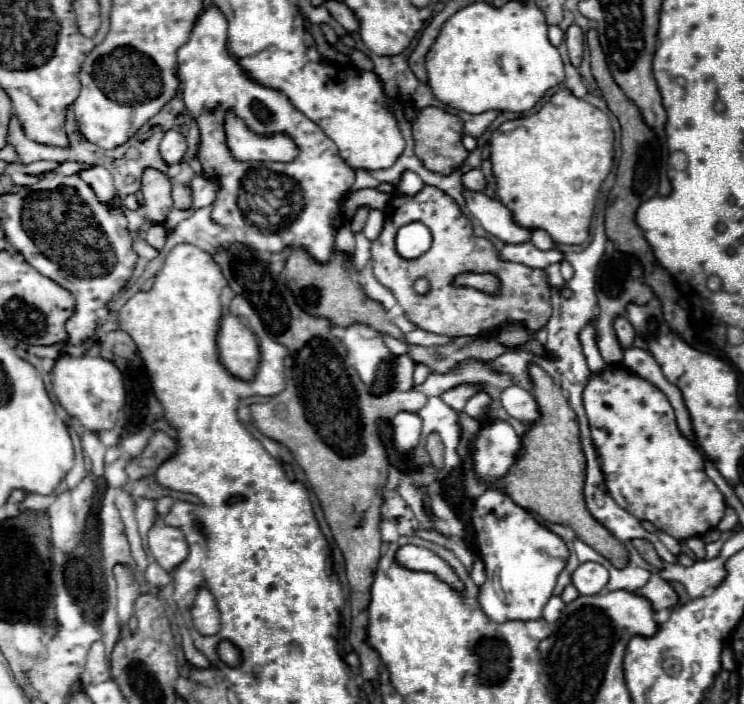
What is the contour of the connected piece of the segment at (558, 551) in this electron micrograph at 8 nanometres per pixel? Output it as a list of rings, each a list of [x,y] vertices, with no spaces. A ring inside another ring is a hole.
[[[492,487],[486,489],[486,493],[476,499],[476,509],[472,511],[472,525],[476,529],[480,559],[484,561],[484,567],[486,567],[486,583],[480,589],[480,597],[478,597],[484,613],[496,623],[506,623],[514,619],[520,619],[520,621],[540,619],[544,605],[552,597],[556,579],[560,571],[566,567],[566,561],[568,561],[566,543],[558,535],[554,535],[552,531],[536,523],[522,507],[510,501],[510,497],[506,497],[502,491]]]

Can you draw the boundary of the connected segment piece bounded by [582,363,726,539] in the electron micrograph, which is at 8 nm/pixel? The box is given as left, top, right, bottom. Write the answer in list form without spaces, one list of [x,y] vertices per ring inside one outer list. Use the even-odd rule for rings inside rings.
[[[612,363],[604,371],[590,375],[582,399],[592,441],[600,457],[606,491],[622,509],[632,513],[638,521],[650,521],[656,529],[676,539],[700,537],[720,523],[726,509],[724,497],[706,475],[702,453],[680,433],[674,409],[658,387],[632,373],[622,363]]]

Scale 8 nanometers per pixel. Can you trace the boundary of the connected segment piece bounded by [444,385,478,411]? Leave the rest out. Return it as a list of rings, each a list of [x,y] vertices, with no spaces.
[[[462,385],[462,387],[456,387],[456,389],[448,391],[448,393],[444,393],[444,399],[446,399],[446,403],[448,403],[450,407],[454,407],[454,409],[462,411],[462,409],[464,409],[464,405],[466,405],[466,401],[468,401],[476,391],[478,391],[478,387]]]

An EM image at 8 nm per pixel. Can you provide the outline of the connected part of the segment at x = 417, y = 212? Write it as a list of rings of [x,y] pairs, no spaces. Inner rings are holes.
[[[424,187],[414,197],[410,195],[394,195],[386,209],[386,221],[380,237],[372,241],[372,265],[376,279],[388,287],[398,299],[400,307],[408,321],[428,333],[440,333],[448,337],[480,337],[484,333],[494,333],[508,323],[518,323],[526,327],[530,333],[538,333],[550,319],[550,283],[544,269],[532,269],[520,263],[498,261],[498,253],[488,239],[478,239],[472,233],[472,223],[462,215],[460,207],[446,197],[440,189]],[[408,221],[424,223],[432,235],[432,247],[416,257],[404,259],[398,255],[394,237],[402,225]],[[460,273],[492,273],[500,281],[500,289],[496,295],[466,287],[454,285],[454,279]],[[418,277],[426,277],[432,285],[428,295],[418,295],[414,291],[414,281]]]

